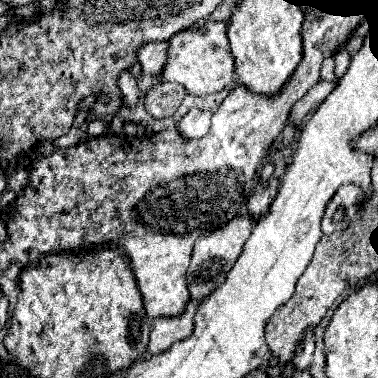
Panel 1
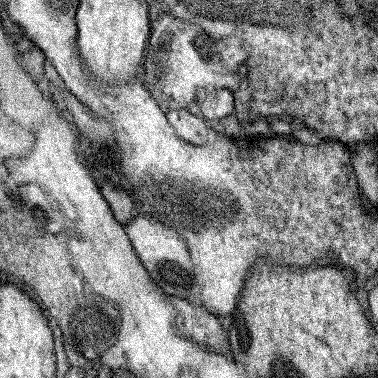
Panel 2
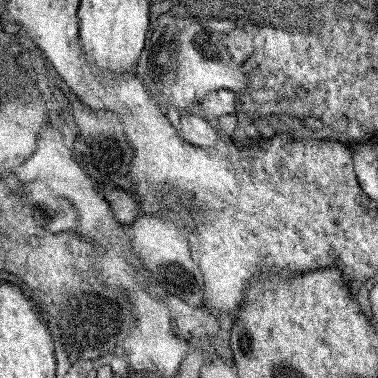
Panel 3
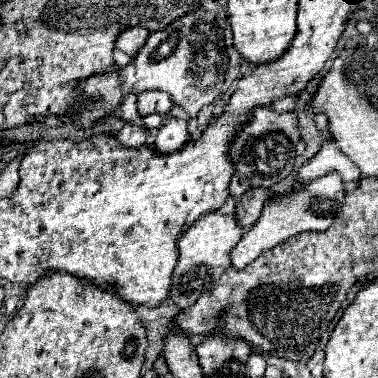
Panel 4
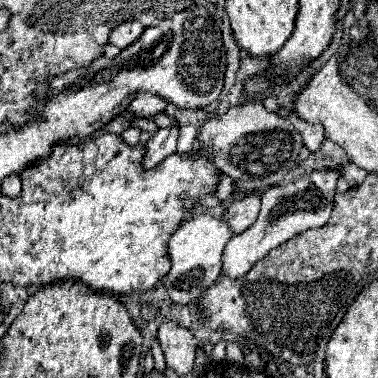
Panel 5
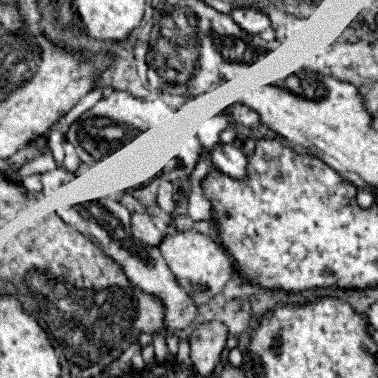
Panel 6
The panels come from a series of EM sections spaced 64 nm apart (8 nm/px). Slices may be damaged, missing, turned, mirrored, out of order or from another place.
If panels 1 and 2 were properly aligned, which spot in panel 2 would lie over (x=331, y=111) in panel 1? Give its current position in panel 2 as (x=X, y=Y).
(x=46, y=111)

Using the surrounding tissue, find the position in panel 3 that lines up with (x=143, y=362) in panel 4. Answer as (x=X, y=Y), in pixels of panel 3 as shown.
(x=234, y=362)

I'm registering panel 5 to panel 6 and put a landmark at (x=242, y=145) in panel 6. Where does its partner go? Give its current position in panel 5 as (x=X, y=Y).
(x=139, y=141)

